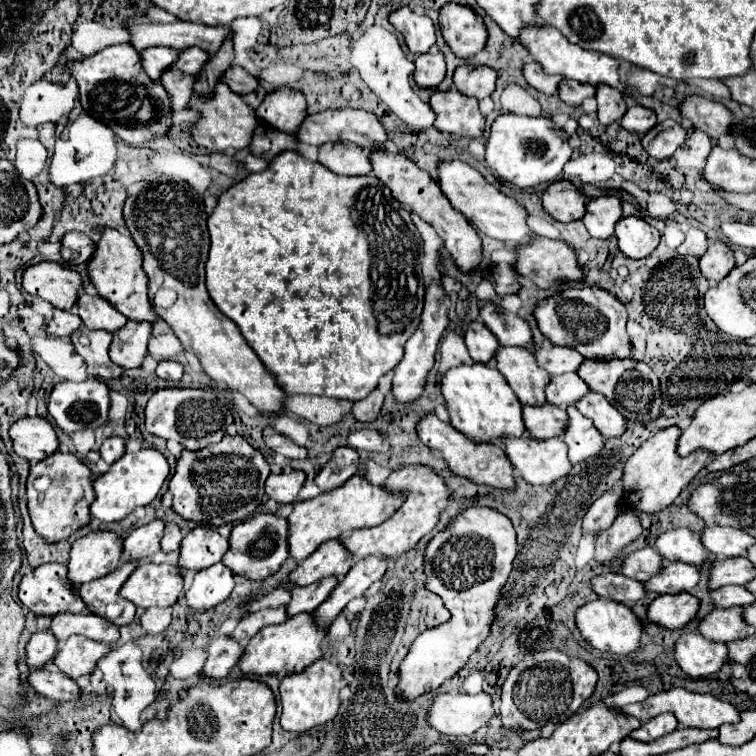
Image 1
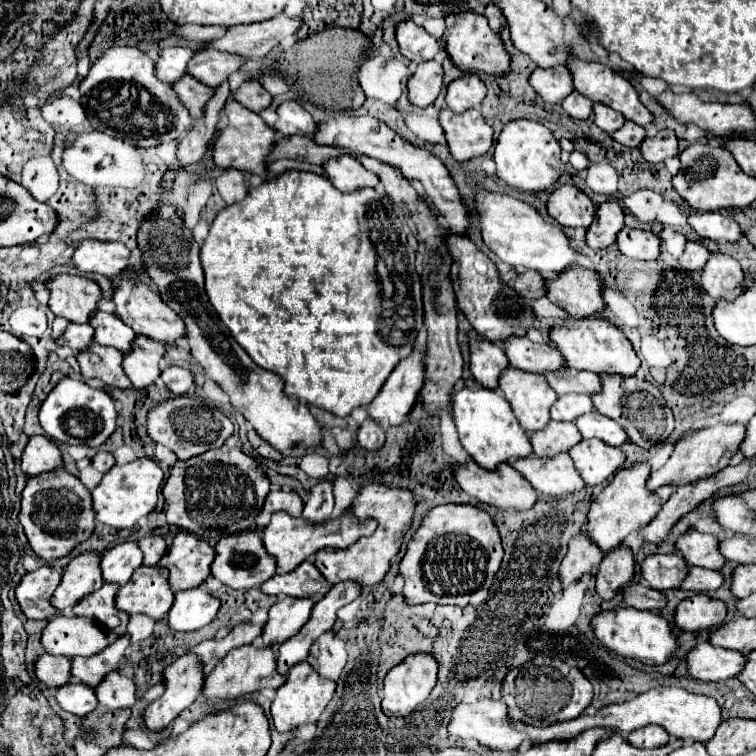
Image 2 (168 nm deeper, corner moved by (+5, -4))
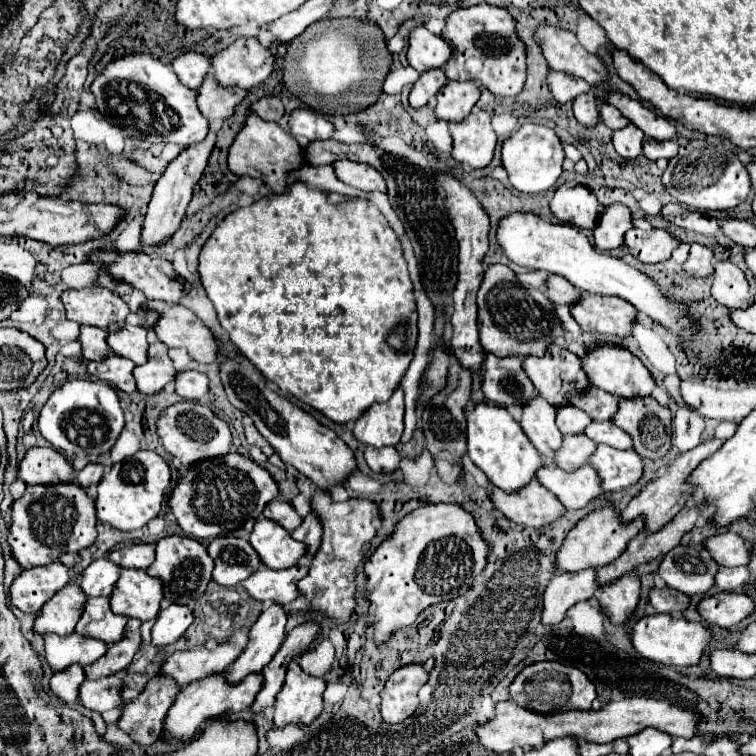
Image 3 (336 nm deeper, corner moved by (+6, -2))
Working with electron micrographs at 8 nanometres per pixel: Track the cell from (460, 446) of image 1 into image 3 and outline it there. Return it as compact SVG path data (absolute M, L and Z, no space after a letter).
M536 479L530 481L526 489L518 489L518 493L502 493L502 489L494 489L494 485L488 485L488 491L492 505L514 523L542 527L566 511Z

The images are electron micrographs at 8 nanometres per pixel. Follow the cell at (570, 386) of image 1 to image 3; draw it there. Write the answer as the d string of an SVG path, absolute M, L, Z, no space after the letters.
M566 405L566 409L556 409L556 425L564 435L582 433L590 421L590 415L582 413L582 409L574 405Z

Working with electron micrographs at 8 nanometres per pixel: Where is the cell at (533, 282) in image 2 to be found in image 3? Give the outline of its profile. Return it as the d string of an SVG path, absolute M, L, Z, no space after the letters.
M548 275L548 279L546 279L546 297L550 297L550 301L554 301L554 305L556 303L570 305L578 299L578 295L580 295L580 291L574 285L570 285L564 277Z

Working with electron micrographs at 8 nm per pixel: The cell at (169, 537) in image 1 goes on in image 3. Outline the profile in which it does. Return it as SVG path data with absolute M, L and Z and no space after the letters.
M136 543L124 549L114 549L108 557L114 563L120 563L122 567L134 567L134 569L146 569L154 561L154 543Z

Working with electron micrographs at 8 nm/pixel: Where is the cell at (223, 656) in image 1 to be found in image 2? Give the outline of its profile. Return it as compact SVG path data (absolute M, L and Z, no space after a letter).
M187 653L165 667L165 691L159 699L145 707L145 727L149 731L163 731L183 709L187 709L199 697L199 679L203 679L203 671L195 667L195 659L191 659Z

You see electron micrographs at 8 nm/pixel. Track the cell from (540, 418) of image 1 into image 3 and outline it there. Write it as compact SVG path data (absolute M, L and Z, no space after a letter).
M584 433L562 437L562 449L554 455L554 463L564 471L574 471L580 465L588 463L588 457L594 453L596 443L590 441Z

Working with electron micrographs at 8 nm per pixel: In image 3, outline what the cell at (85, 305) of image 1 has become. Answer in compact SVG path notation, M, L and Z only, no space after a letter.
M122 321L122 325L110 325L106 343L108 347L136 365L146 363L146 351L148 351L148 331L142 329L142 325L130 325L128 321Z

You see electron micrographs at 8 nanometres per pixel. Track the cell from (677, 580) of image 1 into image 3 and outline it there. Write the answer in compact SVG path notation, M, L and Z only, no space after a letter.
M720 567L718 569L718 577L714 577L714 585L720 591L734 591L736 587L740 587L746 579L748 579L748 569L746 567L734 567L734 569L726 569Z

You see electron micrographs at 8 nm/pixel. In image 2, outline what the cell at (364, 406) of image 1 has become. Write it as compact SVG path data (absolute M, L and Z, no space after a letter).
M367 419L359 429L359 445L367 451L379 451L385 445L385 429Z

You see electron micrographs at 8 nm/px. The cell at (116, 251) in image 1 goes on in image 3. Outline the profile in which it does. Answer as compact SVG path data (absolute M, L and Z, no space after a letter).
M146 301L146 309L158 309L158 321L150 331L168 347L186 349L198 363L216 361L216 339L212 331L186 307L166 305L166 301Z

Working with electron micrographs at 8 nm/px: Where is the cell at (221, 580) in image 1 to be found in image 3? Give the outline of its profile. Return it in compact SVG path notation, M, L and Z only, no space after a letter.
M170 605L160 611L152 627L154 645L170 645L184 635L184 631L194 623L194 613L188 605Z

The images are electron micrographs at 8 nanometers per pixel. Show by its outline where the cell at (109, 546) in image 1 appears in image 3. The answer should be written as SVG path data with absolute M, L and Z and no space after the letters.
M72 575L70 577L70 585L66 585L66 589L58 591L40 611L34 631L40 635L46 633L58 633L58 635L66 635L72 633L76 627L76 621L80 619L82 611L84 611L84 603L86 603L86 595L82 593L82 589L78 589L78 577L80 575Z

